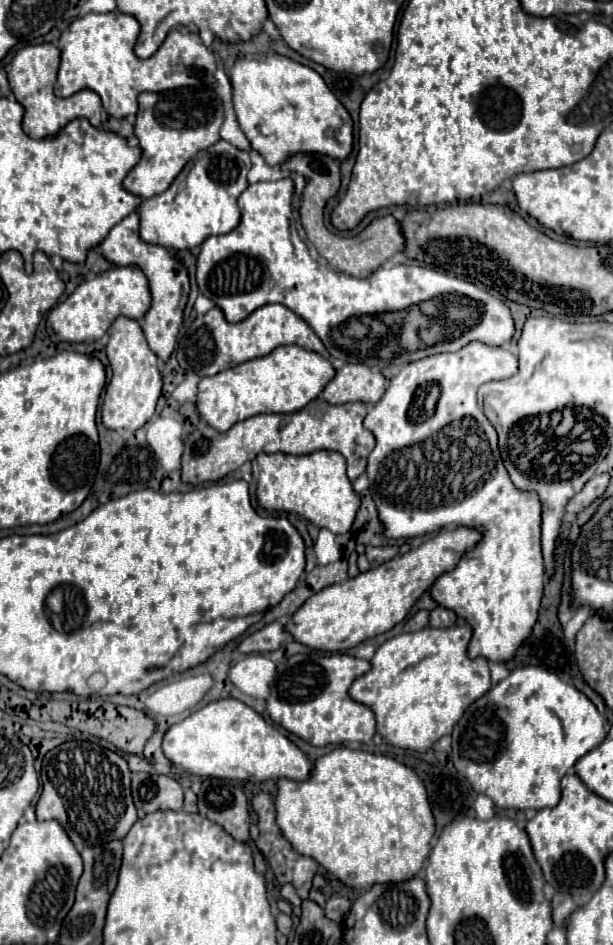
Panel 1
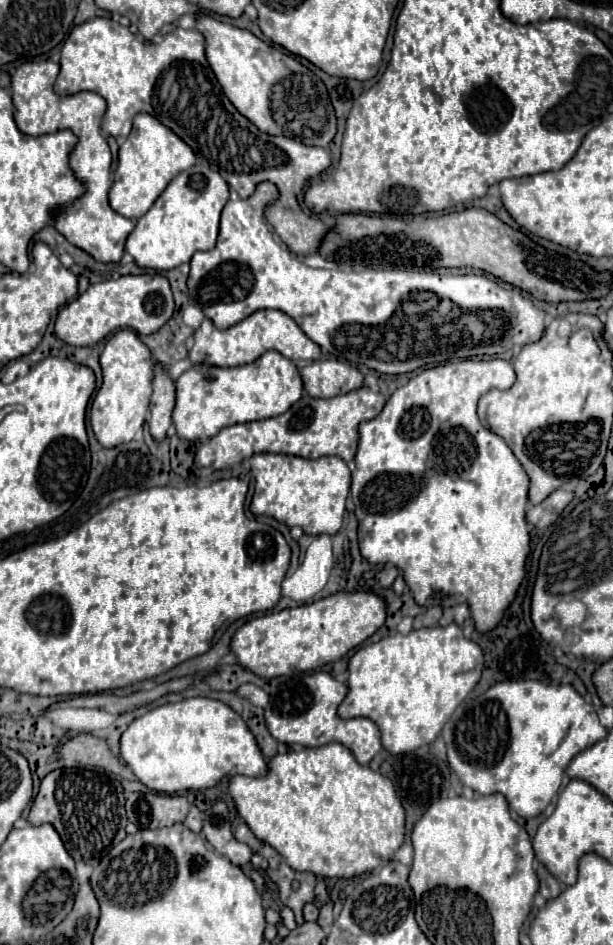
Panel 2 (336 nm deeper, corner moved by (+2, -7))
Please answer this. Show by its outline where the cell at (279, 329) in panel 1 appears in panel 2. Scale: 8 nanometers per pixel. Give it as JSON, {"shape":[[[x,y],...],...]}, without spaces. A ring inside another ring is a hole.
{"shape":[[[264,309],[256,311],[244,321],[232,325],[226,331],[216,329],[216,325],[210,319],[204,319],[202,325],[194,331],[194,345],[190,349],[190,361],[192,365],[204,363],[204,365],[216,365],[216,367],[238,367],[256,361],[266,351],[280,351],[284,357],[292,361],[316,361],[320,359],[320,347],[306,337],[306,333],[294,323],[292,317],[288,317],[282,311]]]}

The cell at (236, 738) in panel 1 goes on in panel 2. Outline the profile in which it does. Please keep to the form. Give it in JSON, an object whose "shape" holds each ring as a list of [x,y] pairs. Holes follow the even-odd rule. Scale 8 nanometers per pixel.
{"shape":[[[190,697],[180,703],[168,703],[138,717],[120,739],[120,755],[134,775],[150,789],[158,793],[180,793],[188,789],[208,789],[234,775],[264,777],[268,773],[268,761],[262,755],[246,721],[232,711],[226,703],[208,697]]]}

